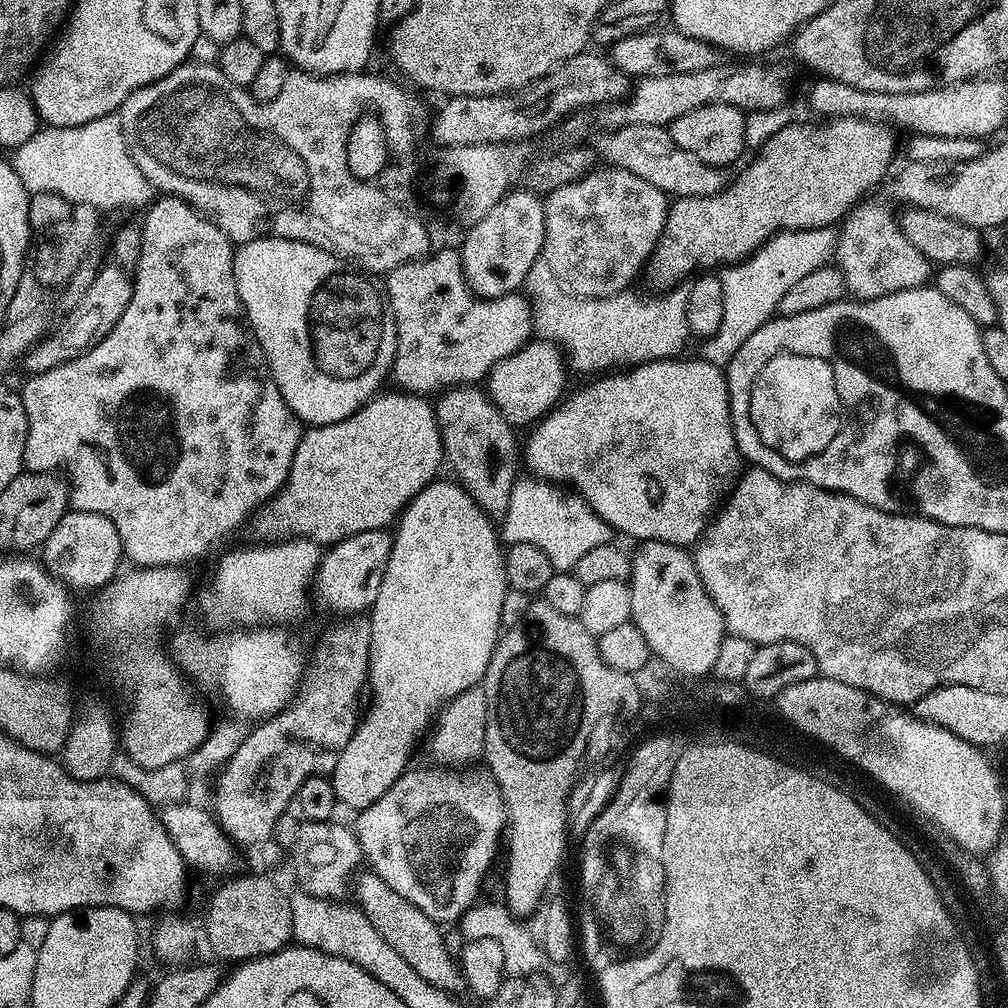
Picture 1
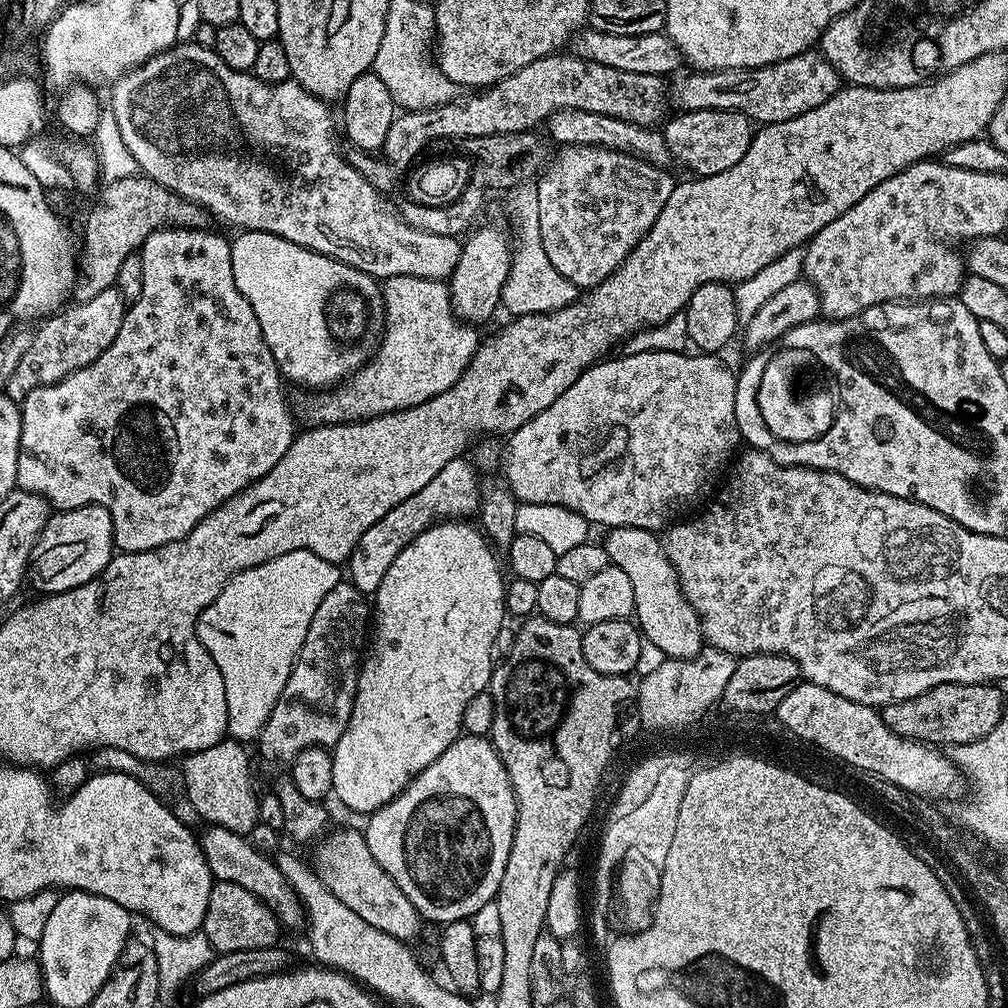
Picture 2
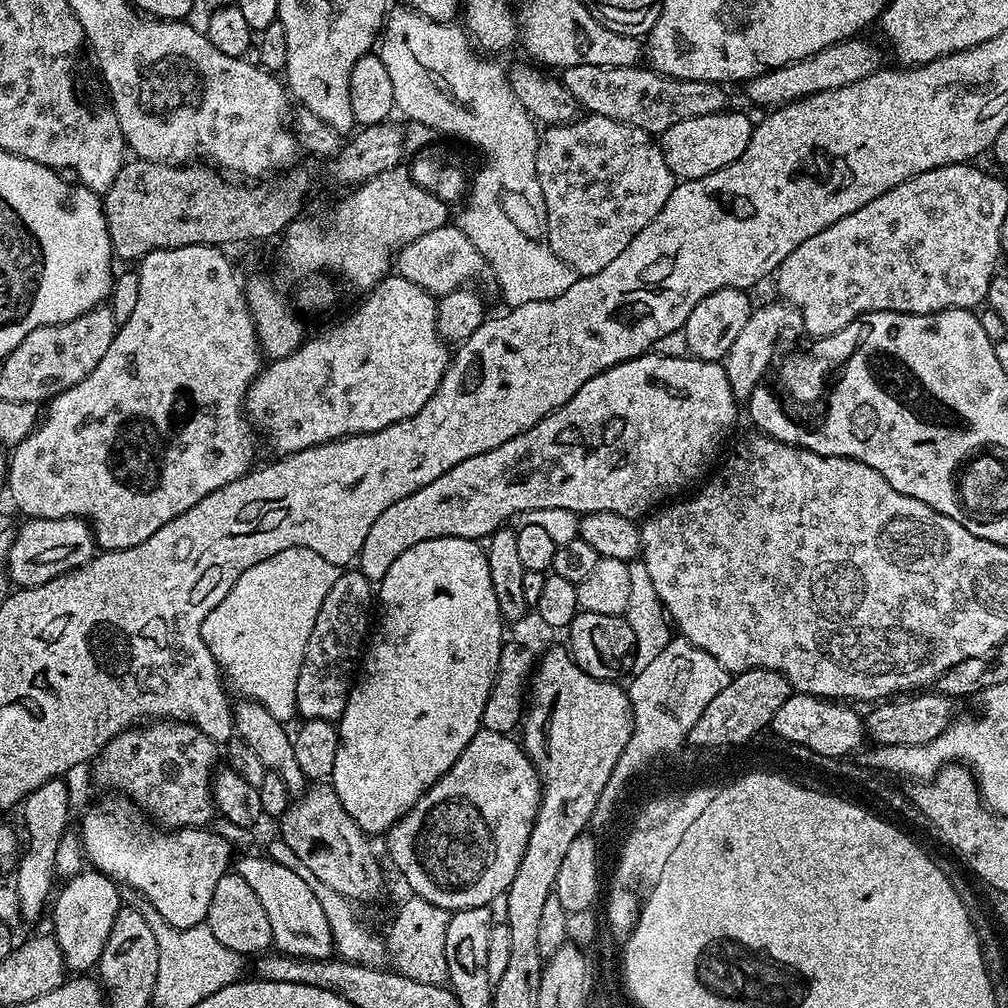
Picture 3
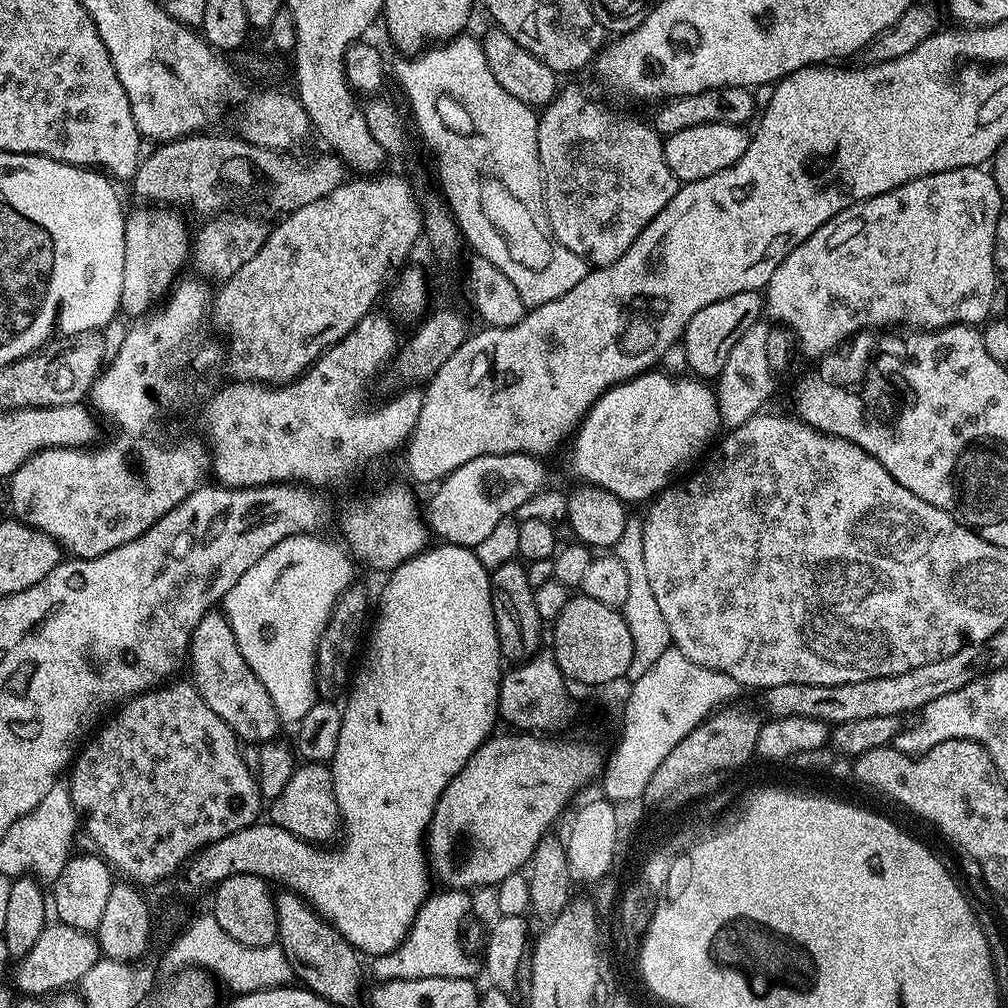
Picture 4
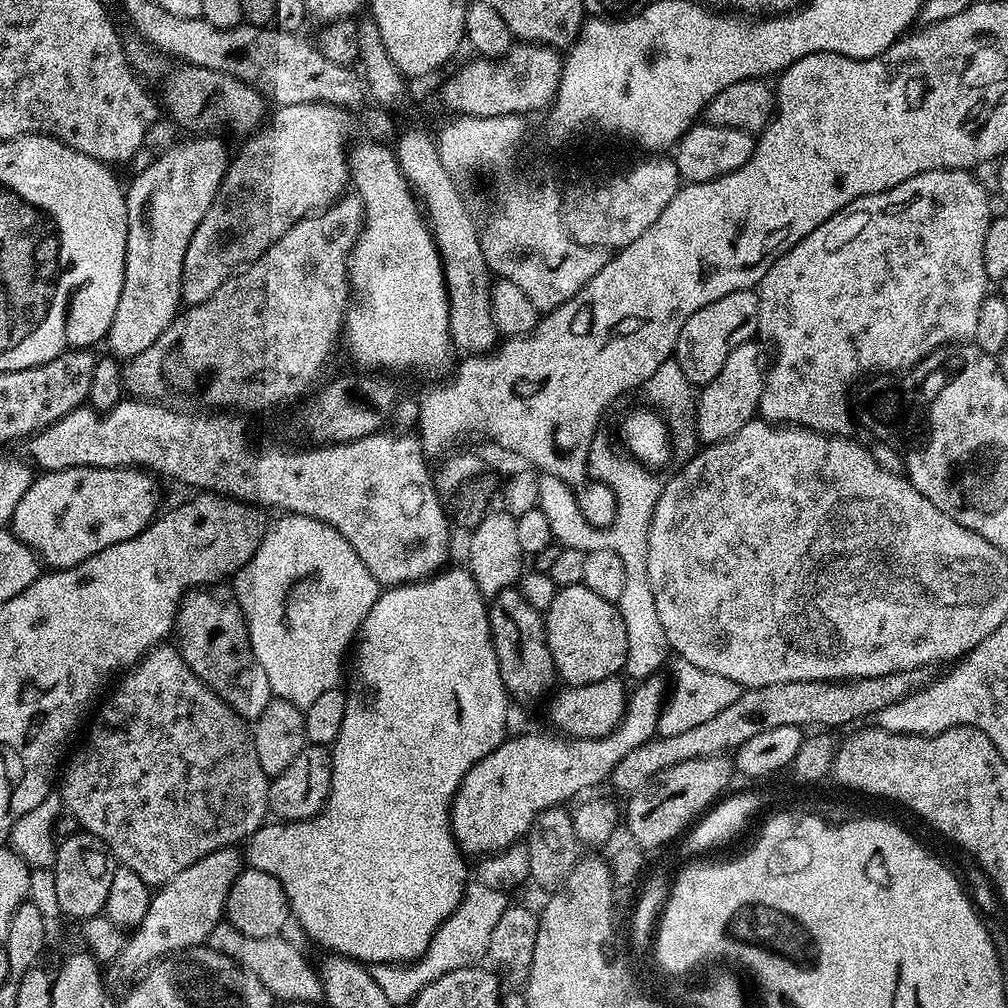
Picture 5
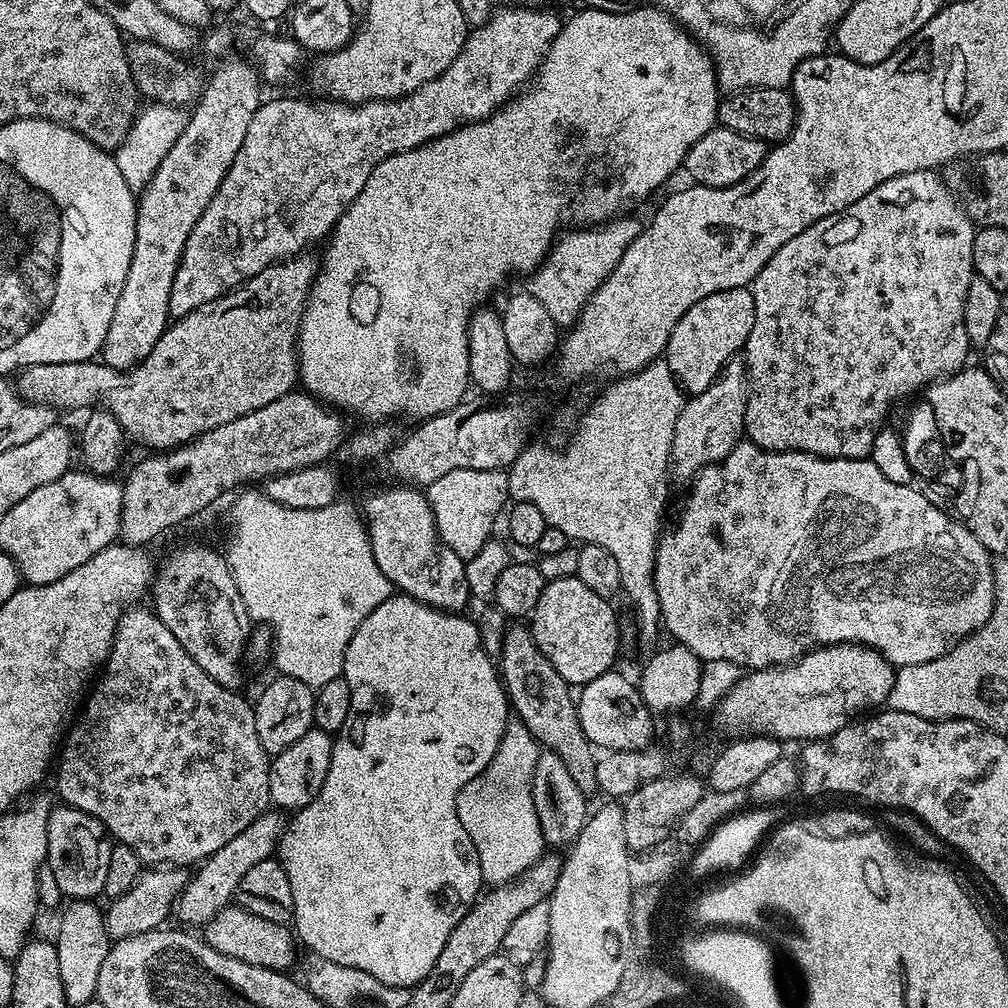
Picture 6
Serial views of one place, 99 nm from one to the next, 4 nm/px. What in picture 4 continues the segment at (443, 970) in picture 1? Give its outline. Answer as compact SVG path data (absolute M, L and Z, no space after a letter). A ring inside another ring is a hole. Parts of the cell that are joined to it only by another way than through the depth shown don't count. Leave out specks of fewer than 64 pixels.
M301 763L294 770L294 774L290 774L290 782L286 782L282 794L278 794L278 798L270 801L270 808L272 808L271 823L282 826L282 830L290 830L290 834L298 838L311 840L317 846L335 841L342 828L338 802L334 794L332 769L327 763Z

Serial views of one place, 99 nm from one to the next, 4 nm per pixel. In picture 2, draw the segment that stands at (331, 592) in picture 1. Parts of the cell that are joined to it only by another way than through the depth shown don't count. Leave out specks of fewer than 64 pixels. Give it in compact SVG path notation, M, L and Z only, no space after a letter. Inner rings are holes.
M467 459L451 460L418 490L418 494L410 494L406 502L398 502L390 514L378 518L366 534L356 543L356 549L346 561L346 572L350 575L351 583L365 594L375 593L377 586L386 578L386 570L394 563L394 558L407 546L411 540L418 538L426 529L440 522L460 522L465 518L472 518L480 511L480 494L482 484L476 481L477 469Z

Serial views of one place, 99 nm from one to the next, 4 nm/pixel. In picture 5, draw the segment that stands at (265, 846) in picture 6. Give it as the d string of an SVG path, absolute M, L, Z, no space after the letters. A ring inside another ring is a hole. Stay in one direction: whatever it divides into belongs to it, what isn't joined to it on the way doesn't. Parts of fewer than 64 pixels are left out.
M233 846L198 858L194 866L186 866L182 874L174 874L170 882L159 885L158 890L151 893L149 909L131 933L133 936L125 939L123 950L107 965L107 979L135 981L162 957L203 945L211 931L225 919L224 903L241 871L242 852Z

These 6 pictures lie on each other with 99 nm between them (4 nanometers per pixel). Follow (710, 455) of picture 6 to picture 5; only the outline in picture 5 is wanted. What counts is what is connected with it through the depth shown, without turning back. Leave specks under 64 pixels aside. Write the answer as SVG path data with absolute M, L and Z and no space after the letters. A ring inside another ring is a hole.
M755 339L742 342L726 358L722 370L718 370L718 378L714 378L709 384L699 389L695 408L695 429L705 445L717 444L742 430L746 422L750 422L760 411L760 399L764 389L766 375L766 360L760 353Z

